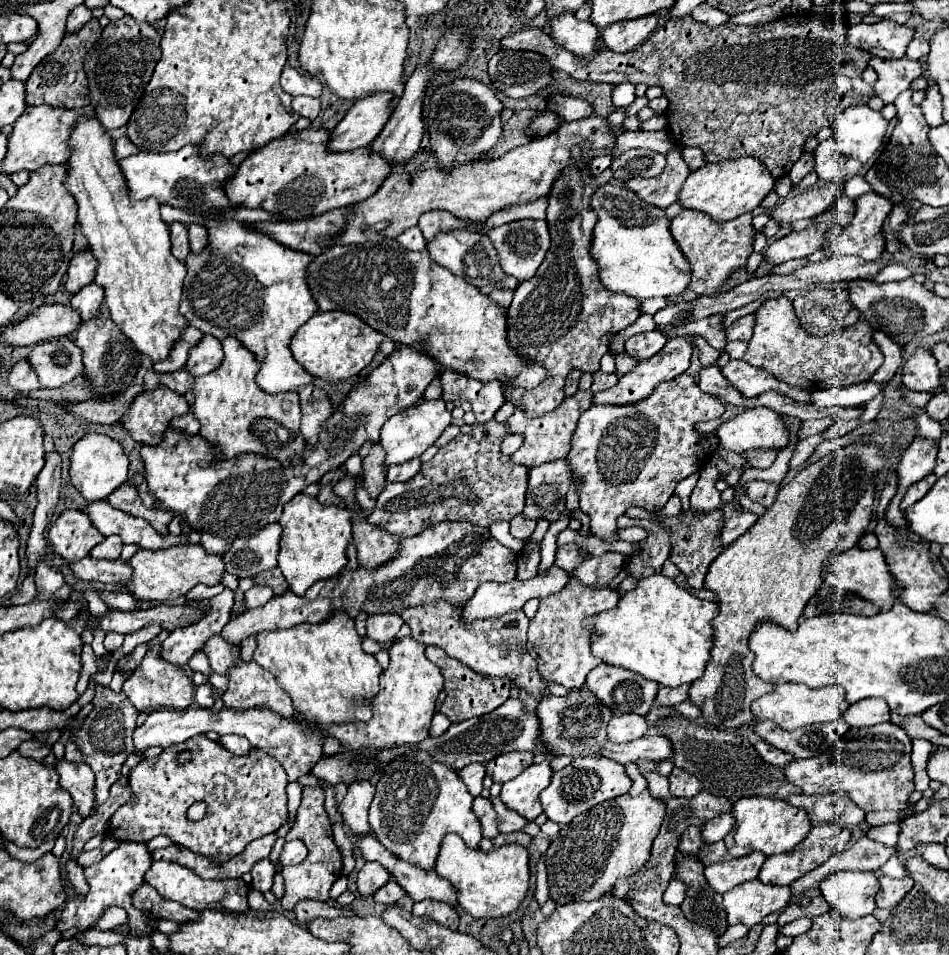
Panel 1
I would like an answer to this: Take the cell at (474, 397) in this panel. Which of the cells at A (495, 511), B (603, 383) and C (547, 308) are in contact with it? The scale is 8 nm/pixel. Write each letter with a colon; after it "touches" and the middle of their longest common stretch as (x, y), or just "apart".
A: touches (484, 422)
B: apart
C: touches (502, 394)

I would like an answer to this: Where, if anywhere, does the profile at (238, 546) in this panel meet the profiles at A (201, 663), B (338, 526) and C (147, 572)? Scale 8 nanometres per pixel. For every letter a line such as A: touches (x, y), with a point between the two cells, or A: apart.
A: apart
B: touches (279, 542)
C: touches (223, 562)

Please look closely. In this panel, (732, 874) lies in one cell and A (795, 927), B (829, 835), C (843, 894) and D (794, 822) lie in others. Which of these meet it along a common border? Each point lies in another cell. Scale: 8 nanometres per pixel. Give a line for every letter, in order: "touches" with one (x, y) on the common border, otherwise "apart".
A: apart
B: touches (761, 867)
C: apart
D: touches (748, 853)

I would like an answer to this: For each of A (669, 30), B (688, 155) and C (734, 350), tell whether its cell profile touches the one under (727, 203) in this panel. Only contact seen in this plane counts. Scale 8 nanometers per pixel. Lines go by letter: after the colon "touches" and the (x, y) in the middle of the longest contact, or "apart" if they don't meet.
A: touches (744, 156)
B: touches (698, 168)
C: apart

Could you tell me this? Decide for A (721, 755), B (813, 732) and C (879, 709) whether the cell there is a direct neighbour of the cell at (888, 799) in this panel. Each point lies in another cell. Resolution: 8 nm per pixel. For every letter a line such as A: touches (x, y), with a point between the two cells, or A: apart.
A: touches (790, 782)
B: touches (811, 757)
C: touches (869, 726)

